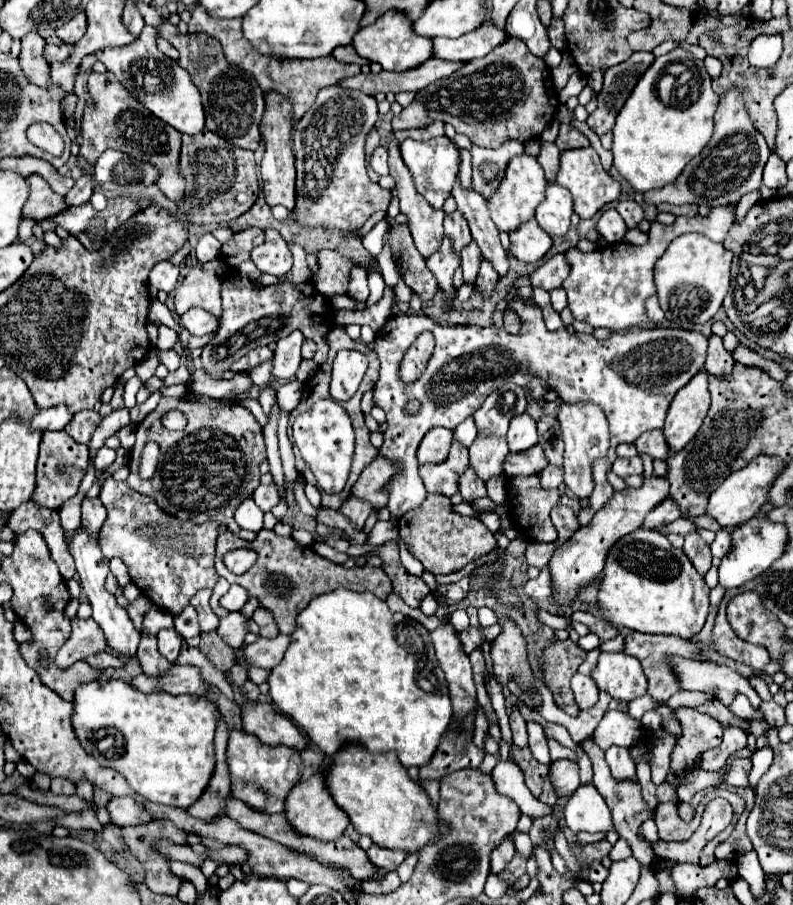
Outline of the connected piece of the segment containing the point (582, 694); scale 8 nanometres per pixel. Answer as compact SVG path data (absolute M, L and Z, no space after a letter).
M576 673L576 675L572 677L572 691L574 691L576 703L578 703L580 709L594 707L594 703L598 701L598 687L596 687L594 679L588 677L588 675Z

